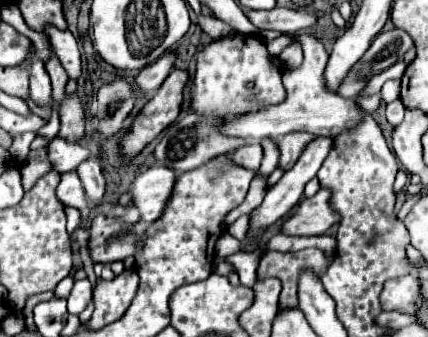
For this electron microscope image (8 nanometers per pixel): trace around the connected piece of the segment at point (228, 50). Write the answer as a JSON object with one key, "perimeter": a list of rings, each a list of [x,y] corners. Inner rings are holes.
{"perimeter":[[[241,33],[233,39],[213,41],[199,53],[191,93],[195,111],[217,117],[225,117],[229,113],[249,113],[285,101],[281,71],[271,65],[265,43],[259,37],[245,37]],[[247,83],[253,83],[255,89],[247,89]]]}

